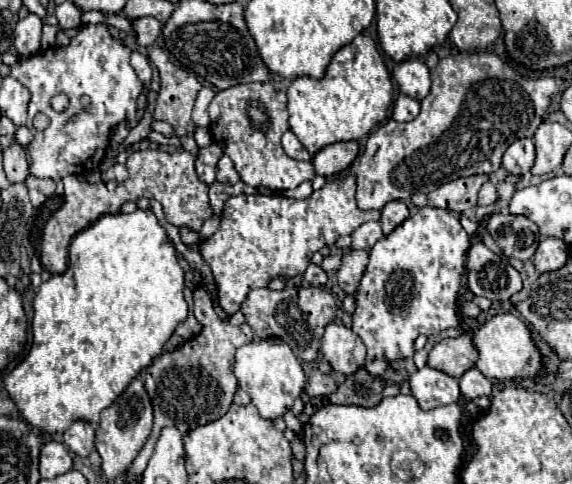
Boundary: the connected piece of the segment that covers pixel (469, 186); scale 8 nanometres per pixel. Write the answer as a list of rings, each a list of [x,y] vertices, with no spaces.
[[[486,174],[470,176],[470,178],[458,178],[448,184],[442,184],[434,192],[428,194],[414,194],[410,200],[422,208],[422,206],[434,206],[434,208],[448,208],[452,212],[464,212],[476,204],[476,196],[480,186],[488,180]]]

